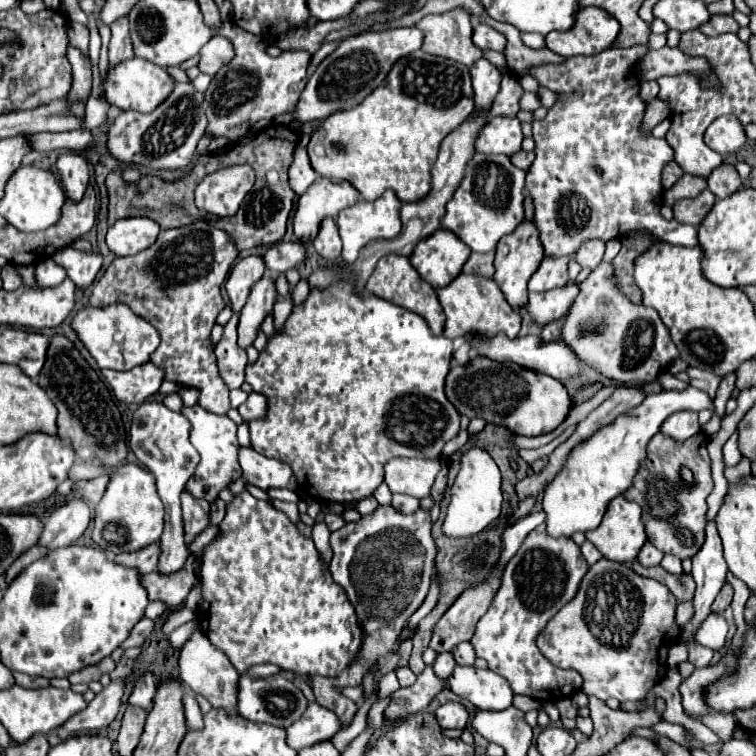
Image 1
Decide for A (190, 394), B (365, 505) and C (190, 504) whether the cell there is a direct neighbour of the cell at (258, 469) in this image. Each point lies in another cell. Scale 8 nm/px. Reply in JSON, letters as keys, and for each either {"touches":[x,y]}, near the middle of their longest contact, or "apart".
{"A":"apart","B":"apart","C":"apart"}

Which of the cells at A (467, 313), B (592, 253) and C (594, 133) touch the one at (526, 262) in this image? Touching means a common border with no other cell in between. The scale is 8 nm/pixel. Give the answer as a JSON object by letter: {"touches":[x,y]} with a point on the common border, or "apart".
{"A":{"touches":[503,294]},"B":"apart","C":{"touches":[539,236]}}

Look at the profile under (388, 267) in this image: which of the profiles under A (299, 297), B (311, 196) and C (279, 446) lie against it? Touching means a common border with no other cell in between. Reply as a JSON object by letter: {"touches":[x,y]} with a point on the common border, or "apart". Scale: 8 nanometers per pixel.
{"A":"apart","B":"apart","C":{"touches":[407,310]}}

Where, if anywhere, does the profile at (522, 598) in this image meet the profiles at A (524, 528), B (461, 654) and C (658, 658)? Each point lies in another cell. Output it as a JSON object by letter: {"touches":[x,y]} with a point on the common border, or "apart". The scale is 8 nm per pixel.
{"A":{"touches":[521,545]},"B":{"touches":[473,649]},"C":{"touches":[545,626]}}

